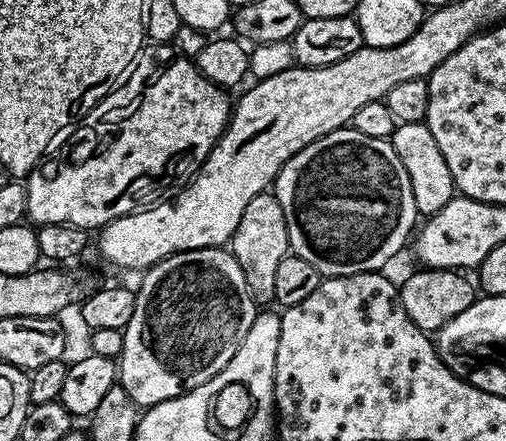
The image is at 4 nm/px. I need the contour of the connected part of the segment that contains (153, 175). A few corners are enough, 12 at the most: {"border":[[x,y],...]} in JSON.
{"border":[[177,56],[29,171],[30,223],[93,232],[192,179],[231,98]]}

